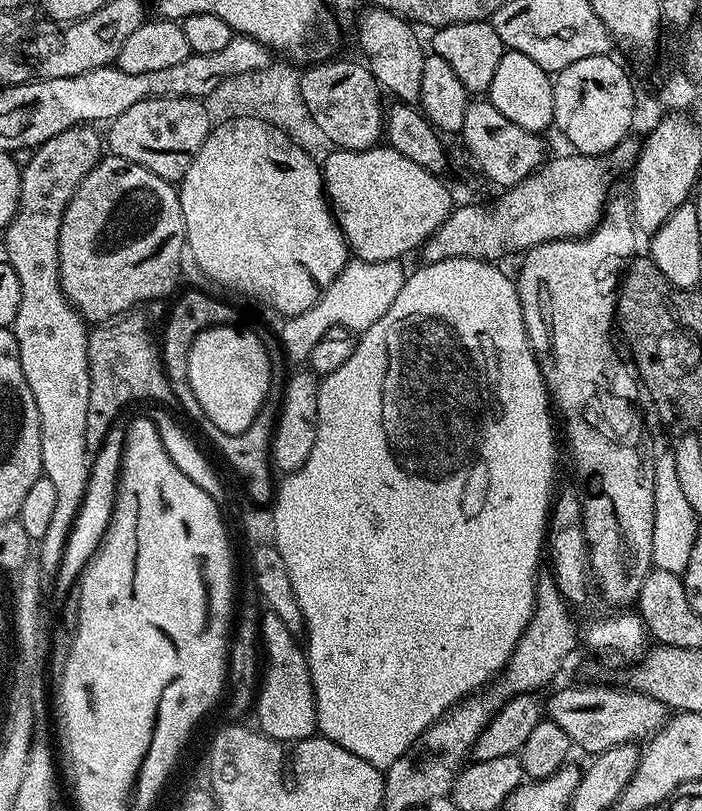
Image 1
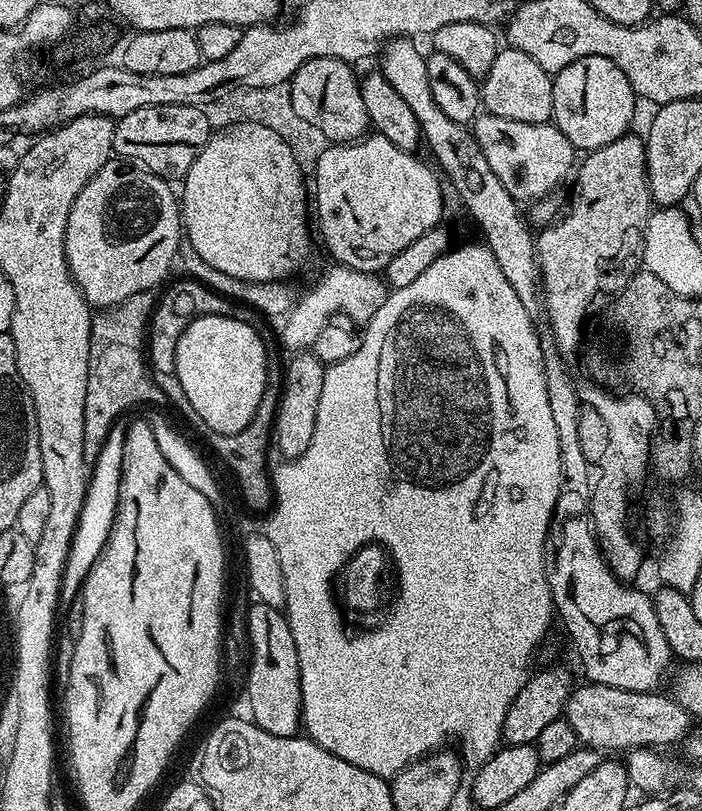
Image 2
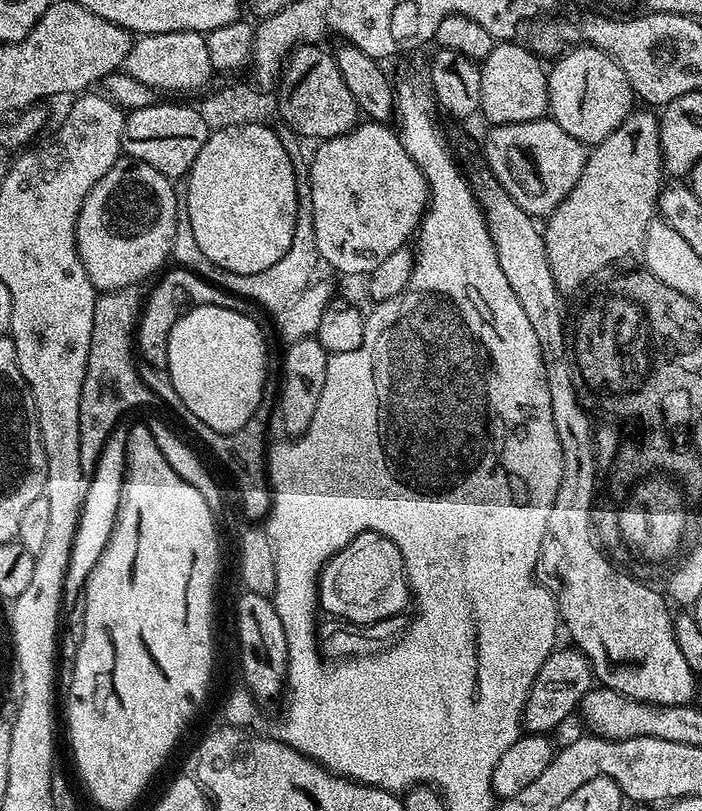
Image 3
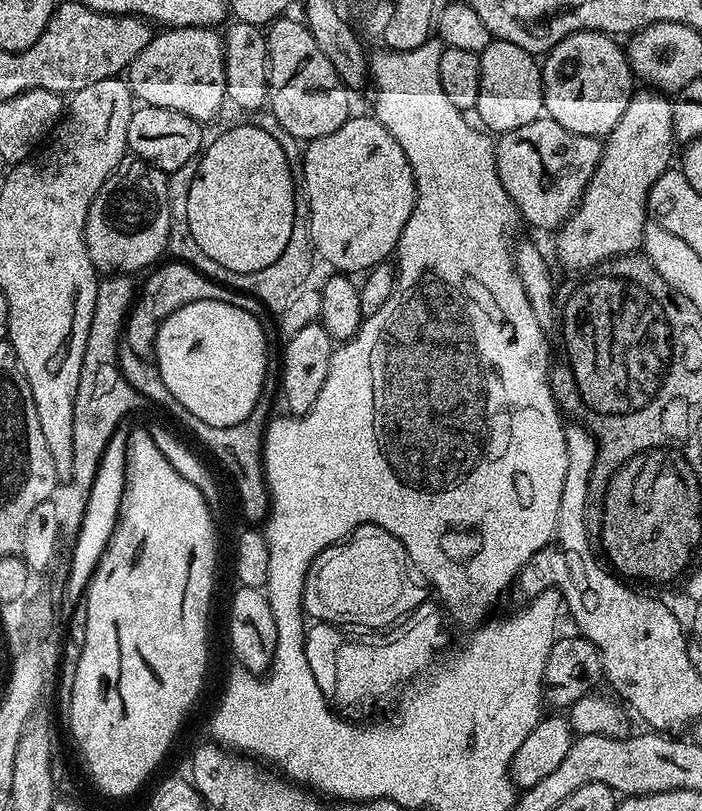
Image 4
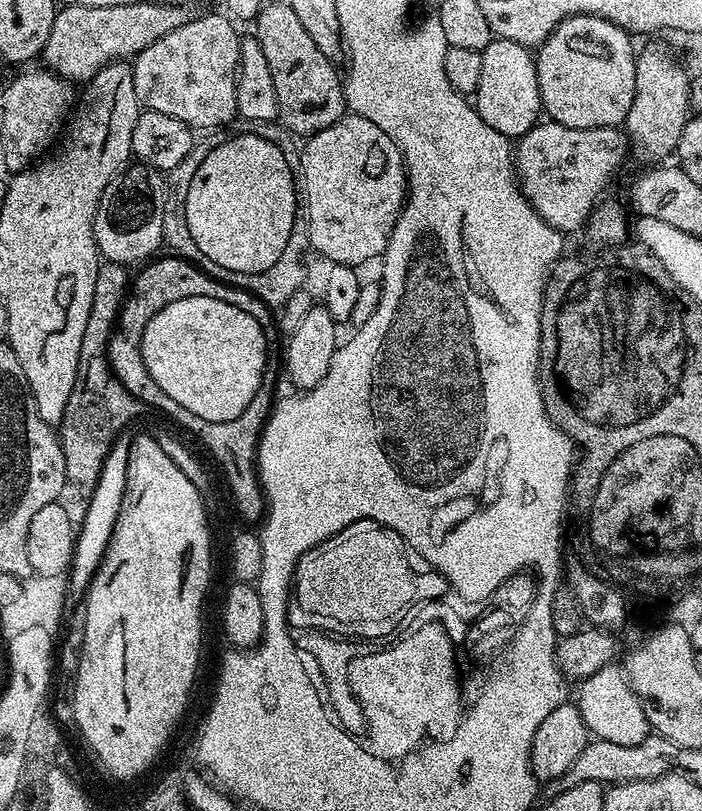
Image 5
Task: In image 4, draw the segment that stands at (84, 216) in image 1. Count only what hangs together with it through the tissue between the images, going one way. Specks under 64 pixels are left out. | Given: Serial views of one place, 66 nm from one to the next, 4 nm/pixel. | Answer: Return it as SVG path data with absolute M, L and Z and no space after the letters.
M139 158L120 164L106 178L102 190L90 202L90 214L86 218L84 237L94 266L104 274L136 274L139 268L148 270L165 255L170 234L170 202L168 201L169 177L160 168Z

